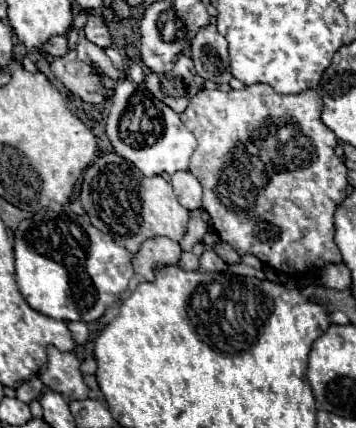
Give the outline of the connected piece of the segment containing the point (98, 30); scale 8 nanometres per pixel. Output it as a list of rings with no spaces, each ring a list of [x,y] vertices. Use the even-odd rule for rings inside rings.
[[[89,16],[85,26],[83,26],[83,32],[87,36],[89,42],[101,46],[101,48],[107,48],[111,46],[111,36],[109,36],[109,28],[105,24],[103,18],[97,18],[97,16]]]

